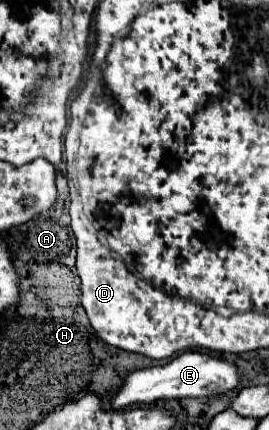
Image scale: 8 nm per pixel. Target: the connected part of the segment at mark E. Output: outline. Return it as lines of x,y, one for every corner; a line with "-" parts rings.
186,351
172,359
166,365
158,367
146,367
146,369
136,369
124,375
120,389
112,395
110,405
112,409
126,409
132,405
148,405
156,403
160,399
182,399
182,397
208,397
208,395
218,395
228,389
234,389
240,381
238,369
228,363
214,359
206,353
198,351

